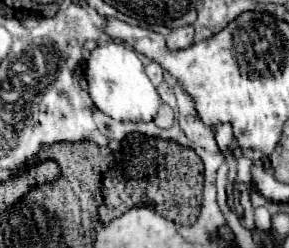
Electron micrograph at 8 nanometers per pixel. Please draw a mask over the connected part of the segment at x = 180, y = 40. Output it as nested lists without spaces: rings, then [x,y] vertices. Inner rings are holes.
[[[187,25],[187,27],[179,27],[175,31],[169,33],[167,37],[167,47],[169,49],[187,49],[189,45],[193,43],[193,27]]]

